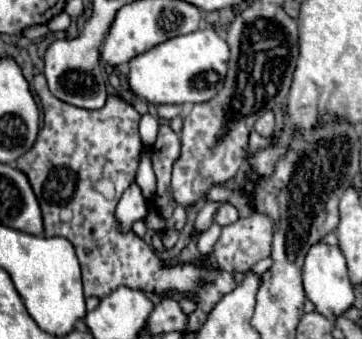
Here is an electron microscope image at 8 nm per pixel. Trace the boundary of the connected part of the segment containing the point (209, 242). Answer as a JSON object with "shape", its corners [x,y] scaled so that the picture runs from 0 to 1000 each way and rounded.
{"shape":[[[588,661],[572,684],[561,684],[561,690],[550,696],[550,714],[544,714],[550,737],[555,737],[561,749],[577,749],[599,702],[605,702],[605,667],[594,667],[594,661]]]}

